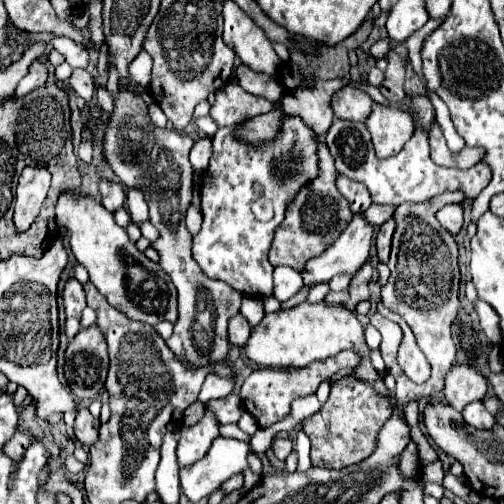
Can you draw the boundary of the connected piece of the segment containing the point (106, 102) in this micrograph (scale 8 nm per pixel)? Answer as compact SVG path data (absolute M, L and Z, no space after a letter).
M98 87L96 89L98 105L104 109L108 115L114 109L114 96L107 88Z

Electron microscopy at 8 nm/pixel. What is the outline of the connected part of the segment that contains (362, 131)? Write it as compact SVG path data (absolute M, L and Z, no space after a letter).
M334 120L326 134L326 146L336 160L336 170L352 180L366 184L374 204L402 204L402 202L426 202L444 192L462 192L466 198L474 200L490 182L490 168L486 164L476 164L472 168L446 168L430 160L428 136L415 127L410 142L396 156L378 160L370 142L370 132L364 122L354 120Z

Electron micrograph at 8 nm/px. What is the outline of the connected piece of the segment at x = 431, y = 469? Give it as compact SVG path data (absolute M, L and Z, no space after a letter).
M440 460L424 466L424 468L422 468L422 478L424 478L424 482L442 482L444 470L442 470Z

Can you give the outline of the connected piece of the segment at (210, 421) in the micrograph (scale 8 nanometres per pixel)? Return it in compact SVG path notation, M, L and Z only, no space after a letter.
M206 410L206 416L198 424L194 424L188 432L180 432L180 442L176 448L178 466L186 468L192 462L196 462L198 458L202 458L208 452L208 448L216 436L220 436L218 422L212 416L212 412Z

